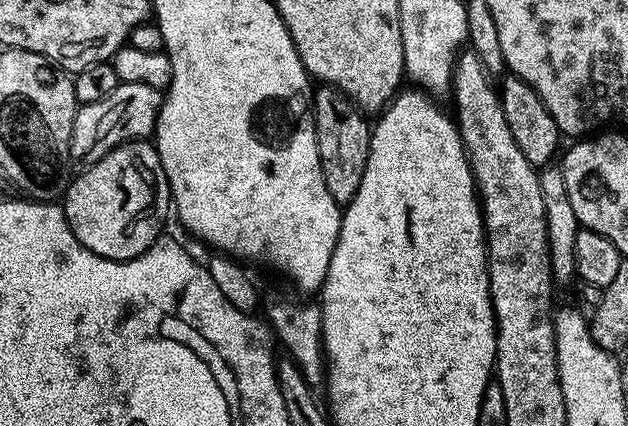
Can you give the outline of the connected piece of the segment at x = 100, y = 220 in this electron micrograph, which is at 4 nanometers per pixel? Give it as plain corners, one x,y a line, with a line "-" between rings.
142,139
119,144
94,166
83,169
77,176
80,177
73,184
71,181
63,193
65,196
64,200
62,199
62,207
70,230
74,230
82,246
107,260
135,260
155,240
160,239
165,231
164,219
170,216
170,193
168,179
162,170
162,162
156,153
155,143

